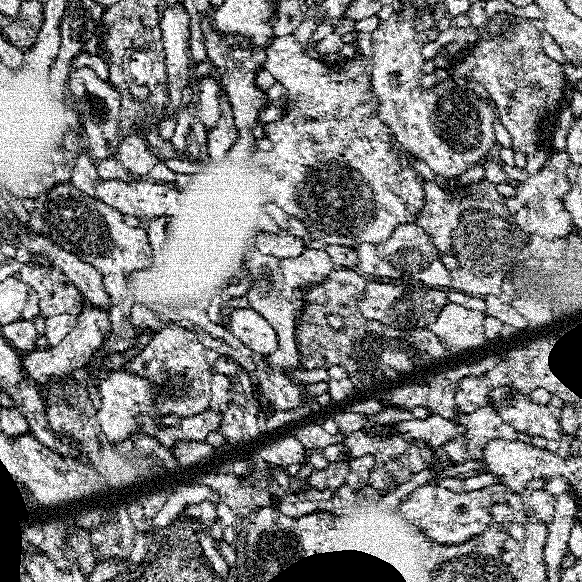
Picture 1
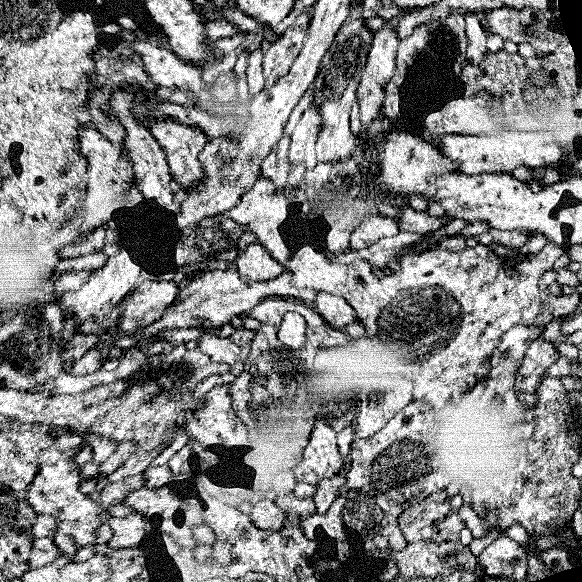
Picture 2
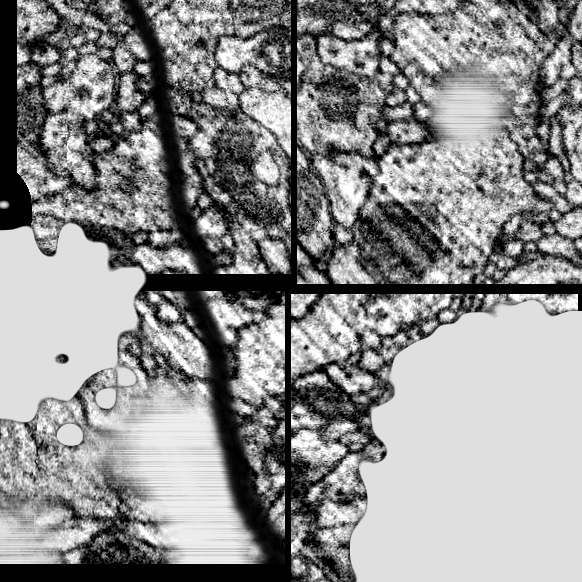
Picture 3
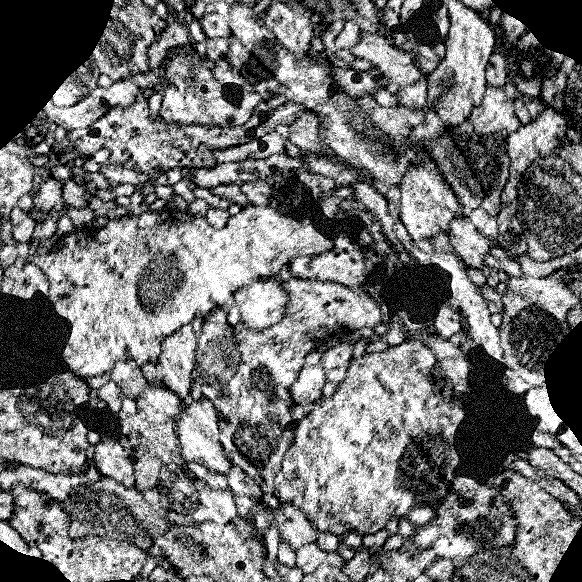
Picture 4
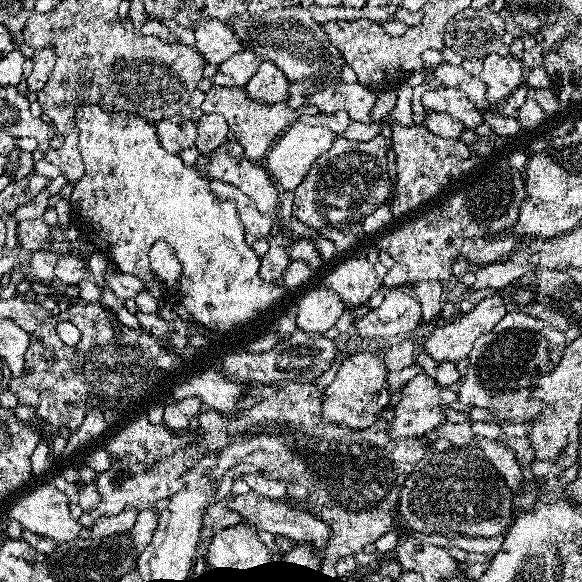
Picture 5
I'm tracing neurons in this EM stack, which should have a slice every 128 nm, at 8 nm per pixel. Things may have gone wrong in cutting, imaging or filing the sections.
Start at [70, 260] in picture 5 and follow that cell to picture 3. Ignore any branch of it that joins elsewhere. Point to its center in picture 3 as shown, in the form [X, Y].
[556, 245]

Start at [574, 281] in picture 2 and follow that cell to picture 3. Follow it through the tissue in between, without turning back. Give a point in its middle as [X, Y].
[530, 233]

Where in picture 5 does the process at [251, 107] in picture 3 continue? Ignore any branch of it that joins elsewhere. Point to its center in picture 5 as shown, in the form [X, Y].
[287, 163]

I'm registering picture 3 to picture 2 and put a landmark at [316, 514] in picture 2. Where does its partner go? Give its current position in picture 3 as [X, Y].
[246, 57]

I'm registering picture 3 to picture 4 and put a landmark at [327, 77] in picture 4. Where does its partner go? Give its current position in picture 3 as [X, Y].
[346, 502]

